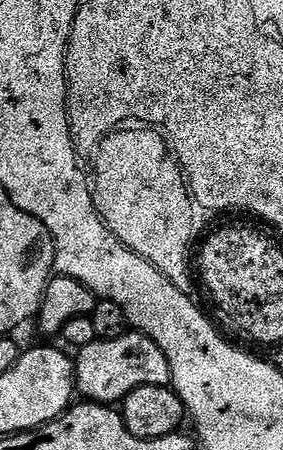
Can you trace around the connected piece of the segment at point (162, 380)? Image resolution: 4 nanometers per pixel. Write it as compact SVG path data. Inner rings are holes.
M131 330L120 338L93 340L88 346L77 349L74 382L77 391L81 395L83 392L87 401L114 406L140 386L167 387L170 384L170 363L164 350L160 350L152 338Z

